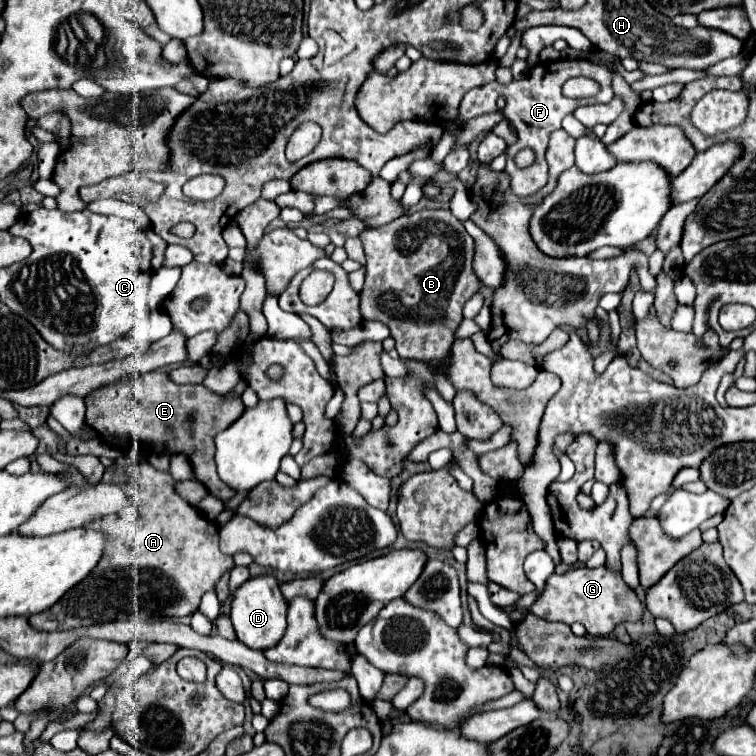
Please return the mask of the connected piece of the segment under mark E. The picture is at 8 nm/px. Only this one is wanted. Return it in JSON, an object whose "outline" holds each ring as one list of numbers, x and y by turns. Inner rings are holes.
{"outline":[[162,370,148,372,148,376,146,374,126,376,122,380,116,380,114,384,102,386,102,388,94,390,90,396,86,396,86,424,98,432,98,436,104,444,110,444,120,450,128,450,128,446,136,444,146,454,184,454,184,456,188,456,196,478,208,488,210,494,214,494,222,502,230,500,236,492,228,484,222,484,222,480,218,478,216,464,214,464,214,436,218,432,226,430,234,420,238,420,238,416,242,416,242,412,244,412,244,404,240,398,224,400,224,396,210,392,202,384,174,384,170,380,170,376]]}

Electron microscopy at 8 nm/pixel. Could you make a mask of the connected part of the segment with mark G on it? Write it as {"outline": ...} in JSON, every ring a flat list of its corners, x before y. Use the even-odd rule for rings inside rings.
{"outline":[[580,566,566,574,552,574,546,580,544,594,528,608,528,612,548,622,580,622,590,636,608,636,622,622,638,622,644,614,644,606,638,594,622,580,620,572,610,572,606,566]]}

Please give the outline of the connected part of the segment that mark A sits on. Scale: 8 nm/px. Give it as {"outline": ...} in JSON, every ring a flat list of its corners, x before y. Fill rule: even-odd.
{"outline":[[142,456,142,462,136,466,108,468,102,482,136,484,134,502,118,514,88,524,88,528,108,534,110,544,88,578,70,588,48,610,30,616,30,624,36,630,70,630,134,618,138,618,138,622,182,618,194,614,202,594,216,590,222,574,234,566,234,560,218,548,220,524,182,500,172,476,152,468,146,456]]}

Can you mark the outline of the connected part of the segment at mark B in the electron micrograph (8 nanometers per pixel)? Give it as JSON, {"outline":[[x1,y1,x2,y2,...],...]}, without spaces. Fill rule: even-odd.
{"outline":[[420,210,414,214,404,214,402,218,382,228,362,232,360,238,368,258,366,282,360,292,364,320,380,320,390,328,392,338,396,340,398,356,402,360,418,360,430,364,434,368,436,388,442,392,446,402,452,402,456,390,450,380,446,380,446,360,450,358,450,348,456,340,454,332,462,322,462,308,466,300,470,300,472,294,482,288,482,282,478,276,474,276,472,270,474,240,470,240,470,234,462,228,462,222,450,210]]}

